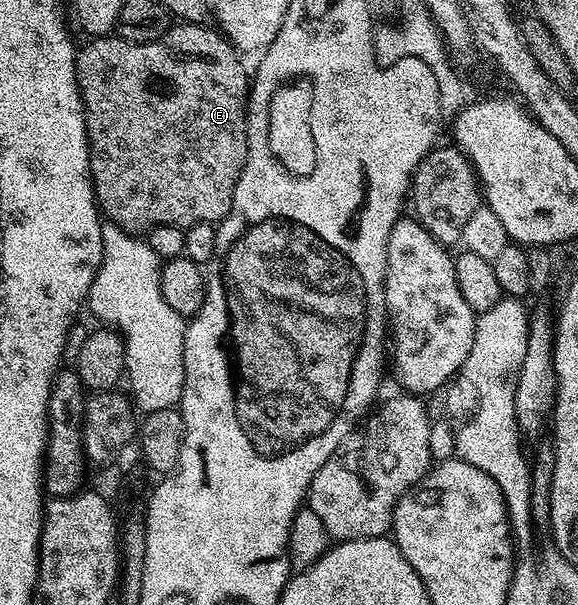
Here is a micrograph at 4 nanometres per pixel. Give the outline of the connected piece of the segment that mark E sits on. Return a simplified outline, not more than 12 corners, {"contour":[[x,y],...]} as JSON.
{"contour":[[218,30],[75,56],[110,222],[222,223],[249,71]]}

